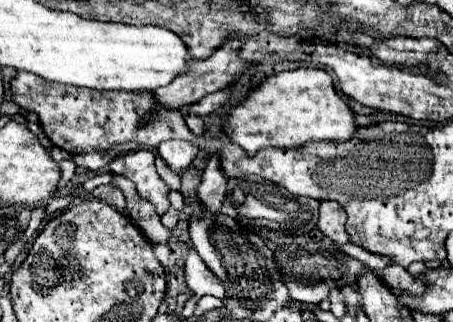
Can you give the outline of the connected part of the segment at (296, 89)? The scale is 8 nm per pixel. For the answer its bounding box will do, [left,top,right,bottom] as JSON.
[222,68,356,156]

